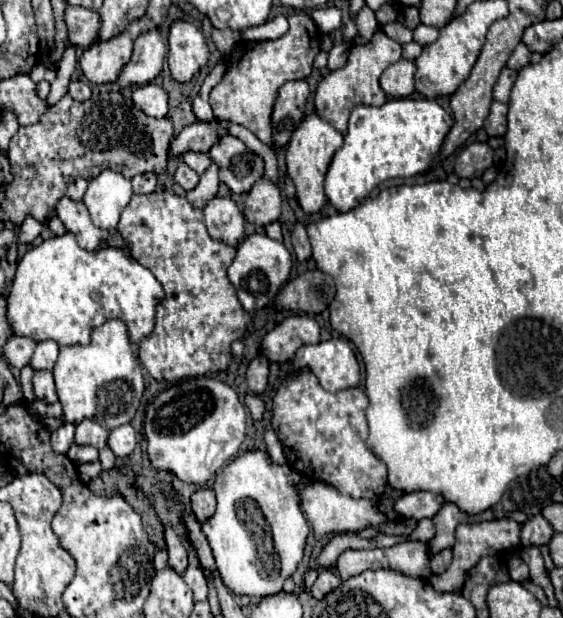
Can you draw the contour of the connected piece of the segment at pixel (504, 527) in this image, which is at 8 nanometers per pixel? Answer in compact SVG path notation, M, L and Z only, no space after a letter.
M490 520L490 522L482 522L482 524L460 524L456 528L456 544L452 546L452 552L454 552L452 564L446 568L446 572L432 574L428 578L428 582L438 592L460 592L468 570L478 562L478 558L500 554L500 552L508 550L510 546L520 546L520 524L514 520Z

